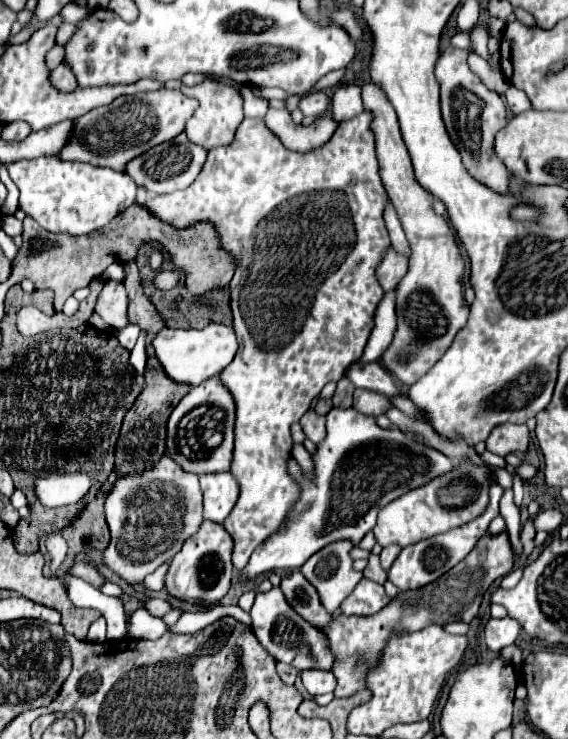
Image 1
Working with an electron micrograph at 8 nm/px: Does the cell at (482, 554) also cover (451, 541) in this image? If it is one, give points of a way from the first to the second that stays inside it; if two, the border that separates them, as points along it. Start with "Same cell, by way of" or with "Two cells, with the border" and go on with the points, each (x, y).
Two cells, with the border (400, 592), (420, 589), (442, 577), (447, 571), (455, 567), (457, 563), (465, 559), (478, 543), (478, 540), (488, 532)

